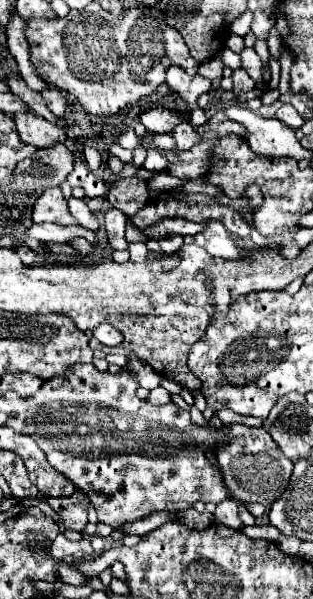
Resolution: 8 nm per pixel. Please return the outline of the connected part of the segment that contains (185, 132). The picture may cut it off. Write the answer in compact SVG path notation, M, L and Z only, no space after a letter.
M179 124L169 134L177 140L177 150L189 150L197 142L195 138L199 138L191 124Z

